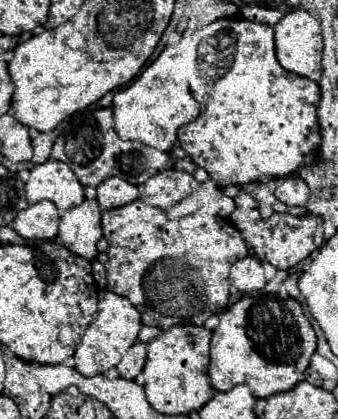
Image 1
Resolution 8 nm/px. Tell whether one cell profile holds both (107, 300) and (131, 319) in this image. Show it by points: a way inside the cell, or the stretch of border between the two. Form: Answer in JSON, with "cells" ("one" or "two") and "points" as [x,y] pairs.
{"cells":"one","points":[[122,311]]}

